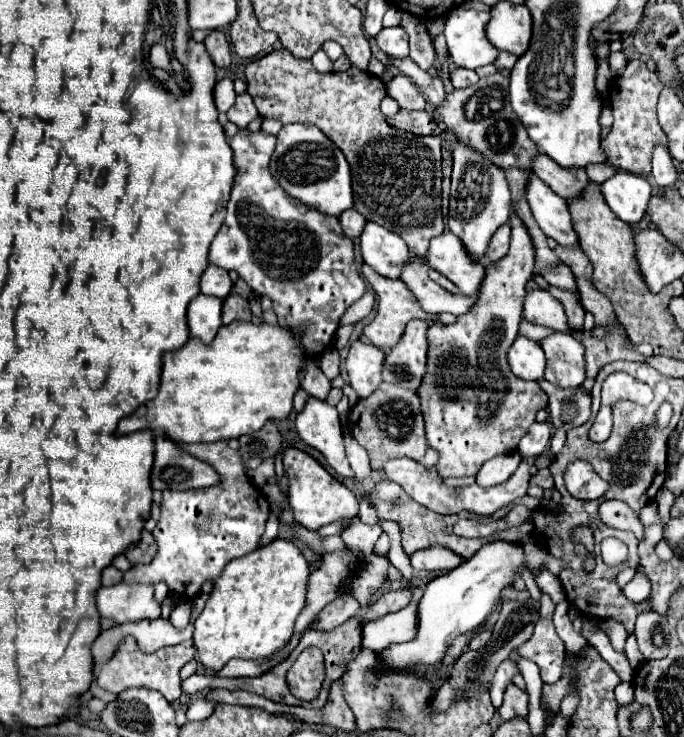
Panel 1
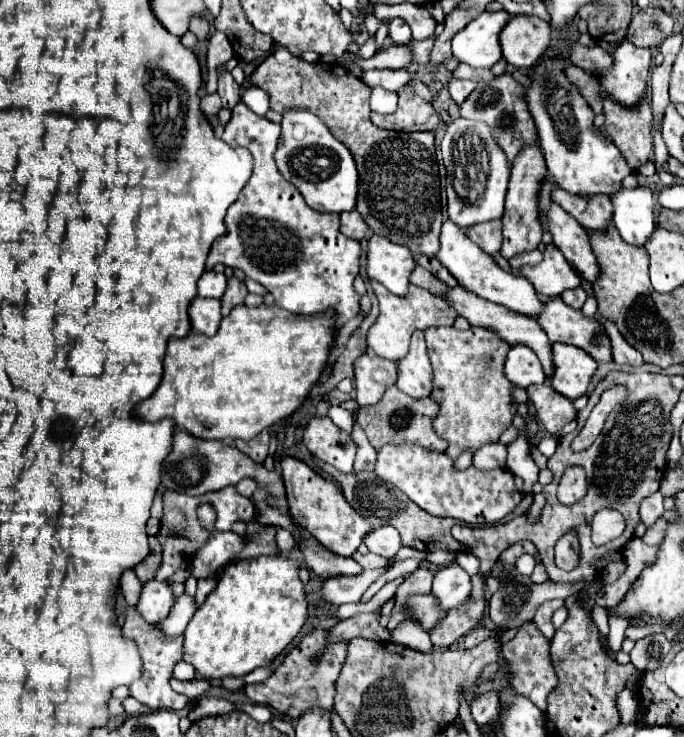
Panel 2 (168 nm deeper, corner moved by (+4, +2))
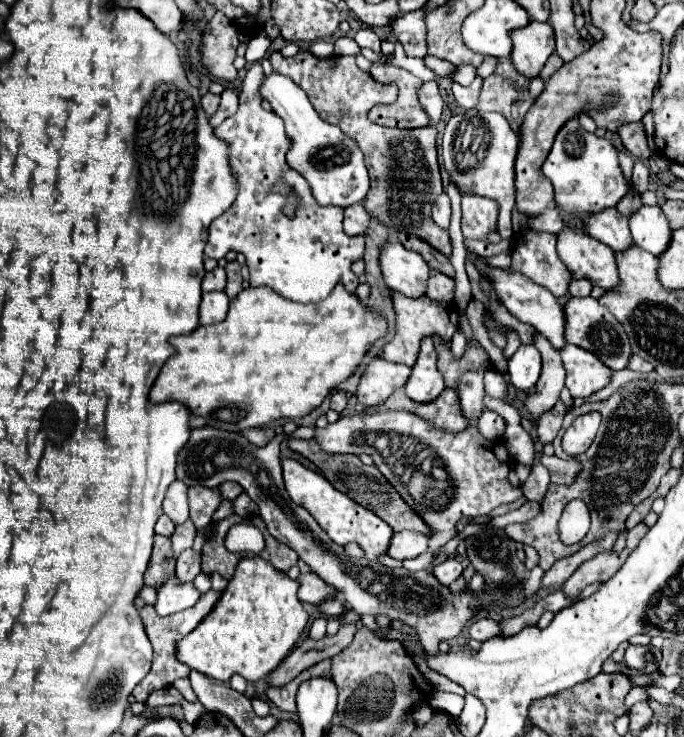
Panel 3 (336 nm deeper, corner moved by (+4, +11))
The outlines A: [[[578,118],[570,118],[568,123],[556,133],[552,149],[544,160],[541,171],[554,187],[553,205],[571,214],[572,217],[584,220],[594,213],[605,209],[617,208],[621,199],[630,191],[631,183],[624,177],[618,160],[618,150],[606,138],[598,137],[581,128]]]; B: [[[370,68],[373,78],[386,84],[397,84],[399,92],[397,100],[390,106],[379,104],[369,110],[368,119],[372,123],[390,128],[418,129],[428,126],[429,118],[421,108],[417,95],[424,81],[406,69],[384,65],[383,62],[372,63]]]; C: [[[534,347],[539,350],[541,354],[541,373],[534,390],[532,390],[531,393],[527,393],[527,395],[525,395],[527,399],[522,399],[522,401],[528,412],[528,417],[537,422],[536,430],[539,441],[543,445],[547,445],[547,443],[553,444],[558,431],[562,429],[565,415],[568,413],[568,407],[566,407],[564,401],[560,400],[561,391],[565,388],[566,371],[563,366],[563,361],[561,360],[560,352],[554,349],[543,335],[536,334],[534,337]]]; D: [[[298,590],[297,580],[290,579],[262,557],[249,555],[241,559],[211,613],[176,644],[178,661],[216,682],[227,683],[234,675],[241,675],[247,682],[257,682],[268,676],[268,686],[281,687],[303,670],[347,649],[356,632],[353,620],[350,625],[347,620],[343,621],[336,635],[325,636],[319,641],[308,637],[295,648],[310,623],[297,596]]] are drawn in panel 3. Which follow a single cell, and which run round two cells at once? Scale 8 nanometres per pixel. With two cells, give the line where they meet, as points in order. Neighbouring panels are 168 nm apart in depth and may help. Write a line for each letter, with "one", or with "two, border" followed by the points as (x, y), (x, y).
A: one
B: one
C: two, border (560, 400), (547, 410), (537, 422)
D: two, border (294, 647), (280, 662), (267, 675)

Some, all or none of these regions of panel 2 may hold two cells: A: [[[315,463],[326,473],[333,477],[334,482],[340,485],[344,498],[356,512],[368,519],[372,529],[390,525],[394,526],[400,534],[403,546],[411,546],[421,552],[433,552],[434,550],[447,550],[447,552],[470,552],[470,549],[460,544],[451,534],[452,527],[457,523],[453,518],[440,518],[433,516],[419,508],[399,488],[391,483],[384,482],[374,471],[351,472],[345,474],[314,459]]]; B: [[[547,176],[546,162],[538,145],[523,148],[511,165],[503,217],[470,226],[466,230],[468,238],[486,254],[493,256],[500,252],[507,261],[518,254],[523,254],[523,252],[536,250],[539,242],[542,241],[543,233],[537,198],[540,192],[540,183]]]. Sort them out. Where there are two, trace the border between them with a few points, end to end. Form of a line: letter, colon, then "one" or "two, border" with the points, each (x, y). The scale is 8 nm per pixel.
A: one
B: two, border (501, 219), (502, 241), (500, 251)

